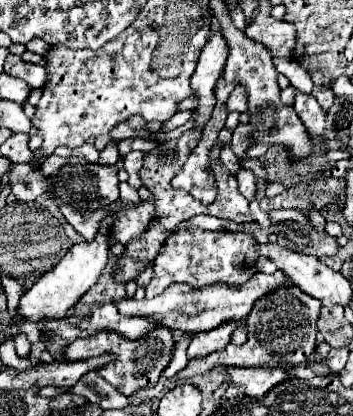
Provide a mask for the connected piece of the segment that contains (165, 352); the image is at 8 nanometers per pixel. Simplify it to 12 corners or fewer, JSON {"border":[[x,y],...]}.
{"border":[[170,328],[128,340],[100,330],[58,360],[112,354],[96,372],[120,394],[158,384],[176,342]]}

